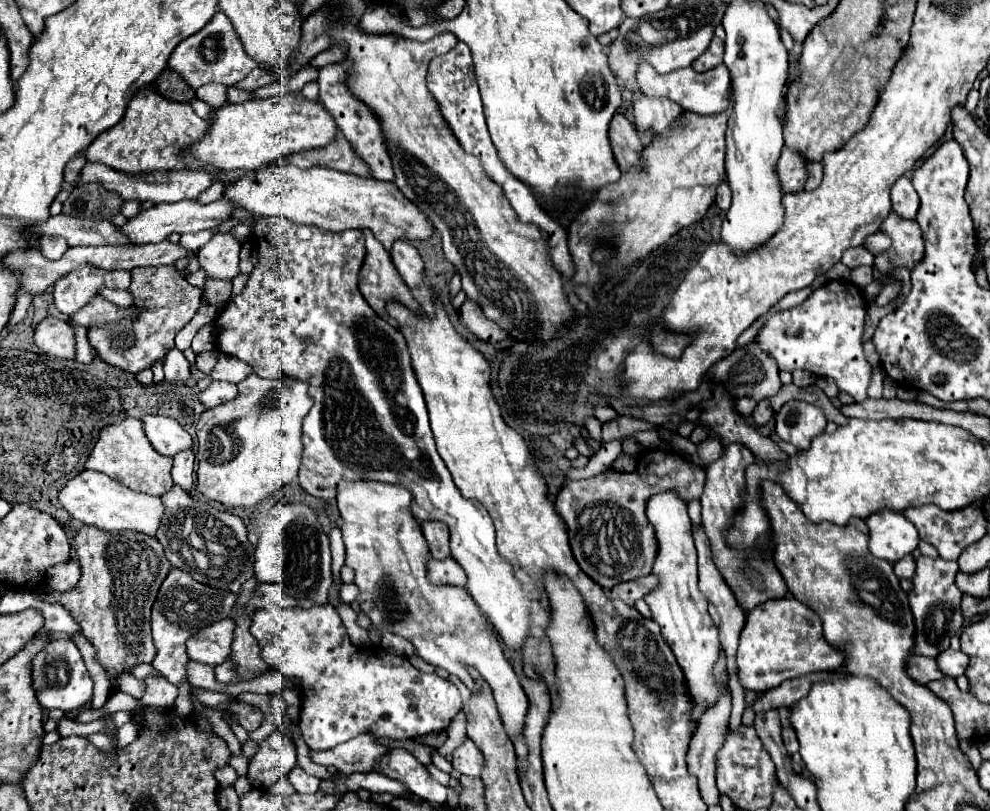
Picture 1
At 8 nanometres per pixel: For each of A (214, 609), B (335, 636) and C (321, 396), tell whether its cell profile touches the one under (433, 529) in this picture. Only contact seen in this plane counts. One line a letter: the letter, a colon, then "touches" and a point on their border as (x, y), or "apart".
A: apart
B: apart
C: touches (446, 526)

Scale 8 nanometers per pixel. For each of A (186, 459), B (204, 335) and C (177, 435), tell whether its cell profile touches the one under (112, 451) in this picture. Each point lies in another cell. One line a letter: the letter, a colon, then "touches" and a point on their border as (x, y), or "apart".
A: touches (170, 471)
B: apart
C: touches (150, 441)

